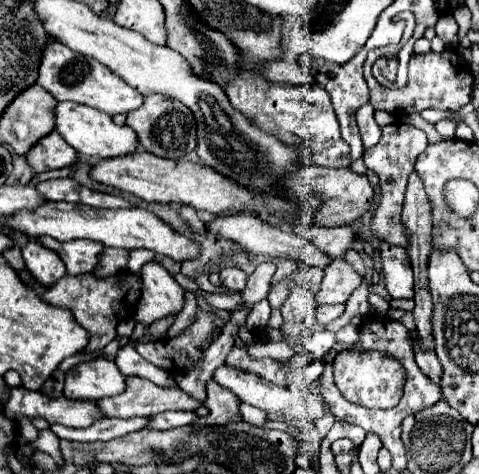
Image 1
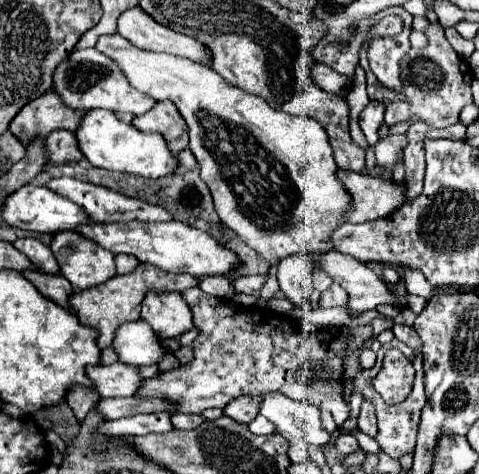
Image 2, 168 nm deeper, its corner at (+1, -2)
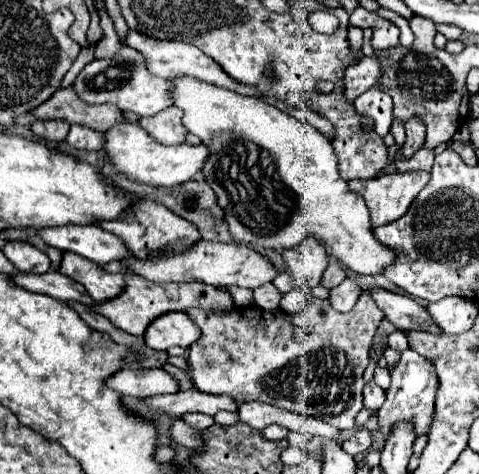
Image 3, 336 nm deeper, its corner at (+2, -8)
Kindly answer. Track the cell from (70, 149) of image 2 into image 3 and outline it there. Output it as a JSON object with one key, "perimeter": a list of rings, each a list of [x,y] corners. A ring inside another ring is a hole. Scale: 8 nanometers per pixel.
{"perimeter":[[[74,124],[70,126],[70,134],[68,134],[68,144],[74,146],[74,148],[82,148],[82,150],[102,150],[102,140],[104,132],[94,132],[92,128],[86,128],[86,126],[80,126],[80,124]]]}

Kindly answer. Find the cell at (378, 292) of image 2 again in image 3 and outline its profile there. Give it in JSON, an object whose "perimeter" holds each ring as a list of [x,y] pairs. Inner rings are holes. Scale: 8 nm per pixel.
{"perimeter":[[[372,288],[372,298],[376,300],[378,308],[384,310],[386,318],[402,332],[410,330],[424,330],[424,332],[434,332],[442,334],[442,330],[430,320],[430,314],[426,306],[418,304],[414,298],[406,294],[394,294],[384,288]]]}

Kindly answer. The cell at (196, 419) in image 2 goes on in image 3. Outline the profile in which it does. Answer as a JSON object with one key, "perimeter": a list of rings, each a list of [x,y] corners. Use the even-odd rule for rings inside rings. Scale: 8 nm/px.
{"perimeter":[[[198,412],[184,414],[182,420],[184,420],[186,424],[190,424],[192,428],[196,428],[196,430],[206,430],[206,428],[210,428],[210,426],[214,424],[214,418],[212,418],[212,416],[208,416],[208,414],[198,414]]]}

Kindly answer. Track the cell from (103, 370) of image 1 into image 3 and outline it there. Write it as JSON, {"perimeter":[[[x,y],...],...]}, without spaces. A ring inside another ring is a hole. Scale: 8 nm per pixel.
{"perimeter":[[[164,368],[152,370],[120,370],[106,380],[106,384],[122,396],[152,398],[160,394],[178,392],[178,380],[172,378]]]}

